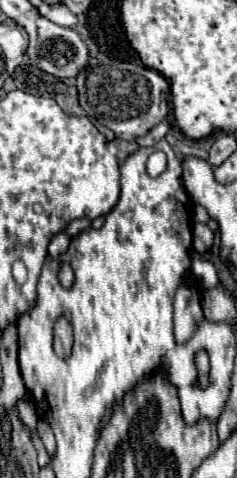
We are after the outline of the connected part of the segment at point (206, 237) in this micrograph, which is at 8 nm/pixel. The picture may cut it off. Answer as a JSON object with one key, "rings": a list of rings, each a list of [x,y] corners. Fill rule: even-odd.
{"rings":[[[196,224],[192,234],[194,234],[194,236],[192,236],[192,246],[194,246],[194,250],[206,252],[206,250],[212,248],[212,244],[214,244],[214,234],[212,234],[212,230],[210,230],[206,224]]]}

